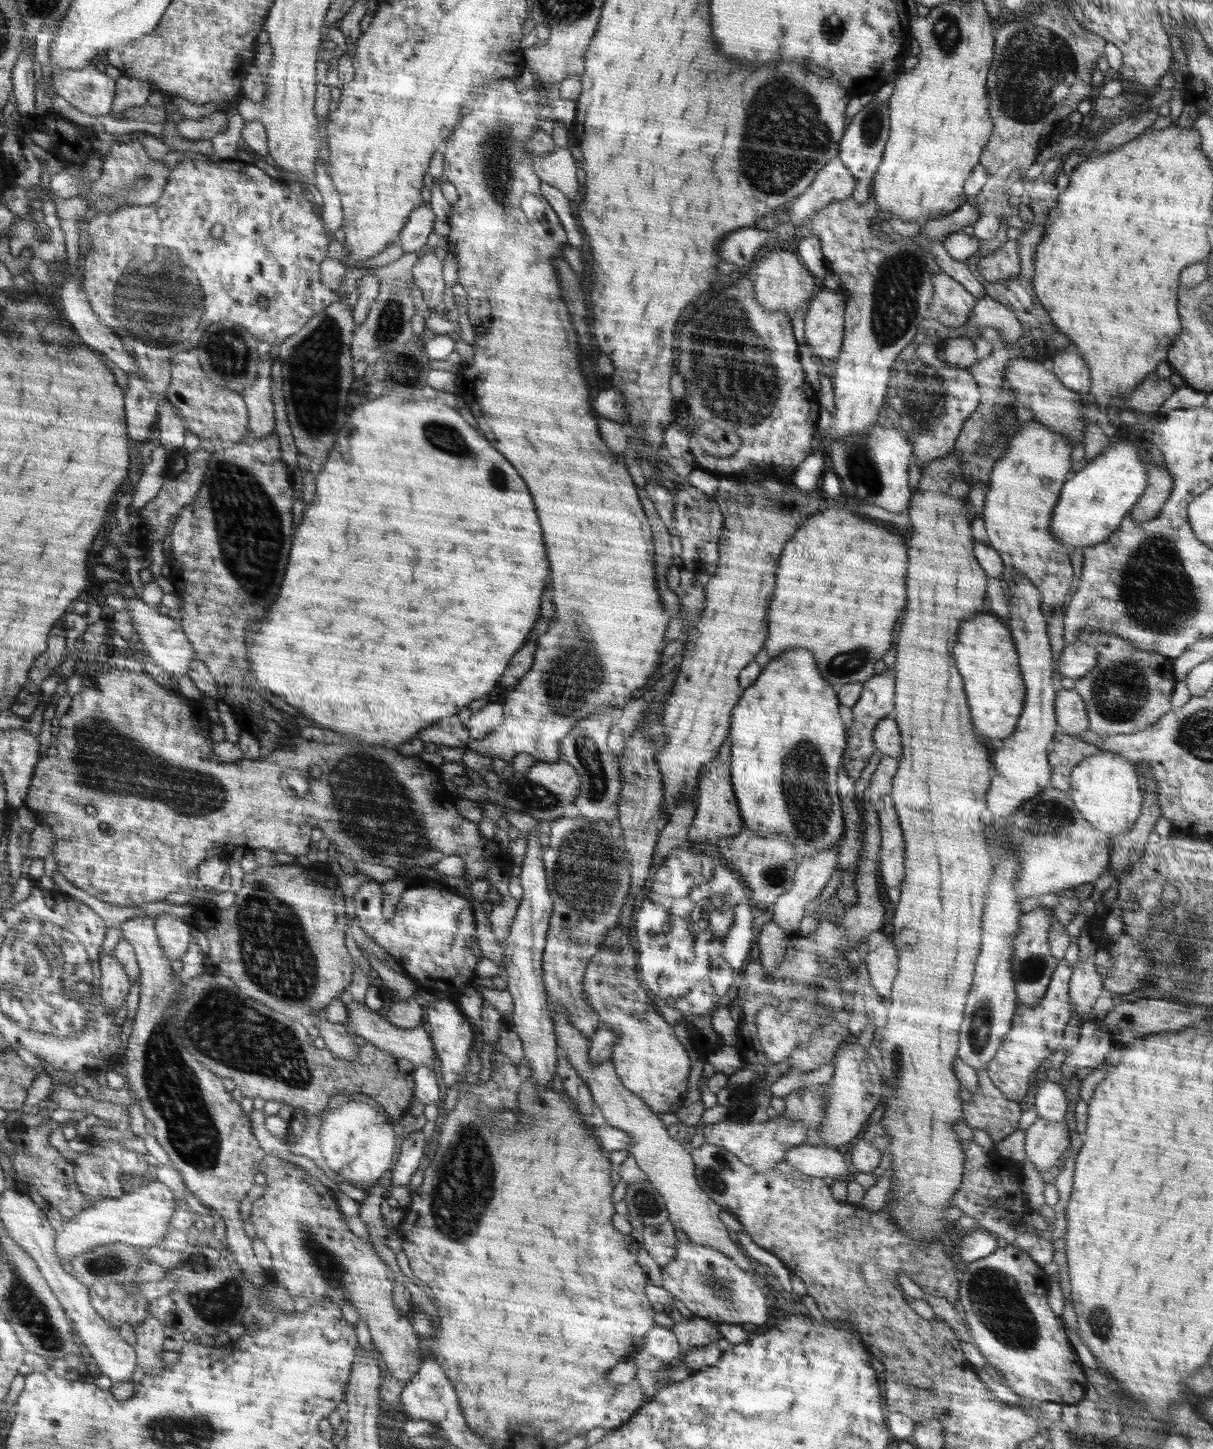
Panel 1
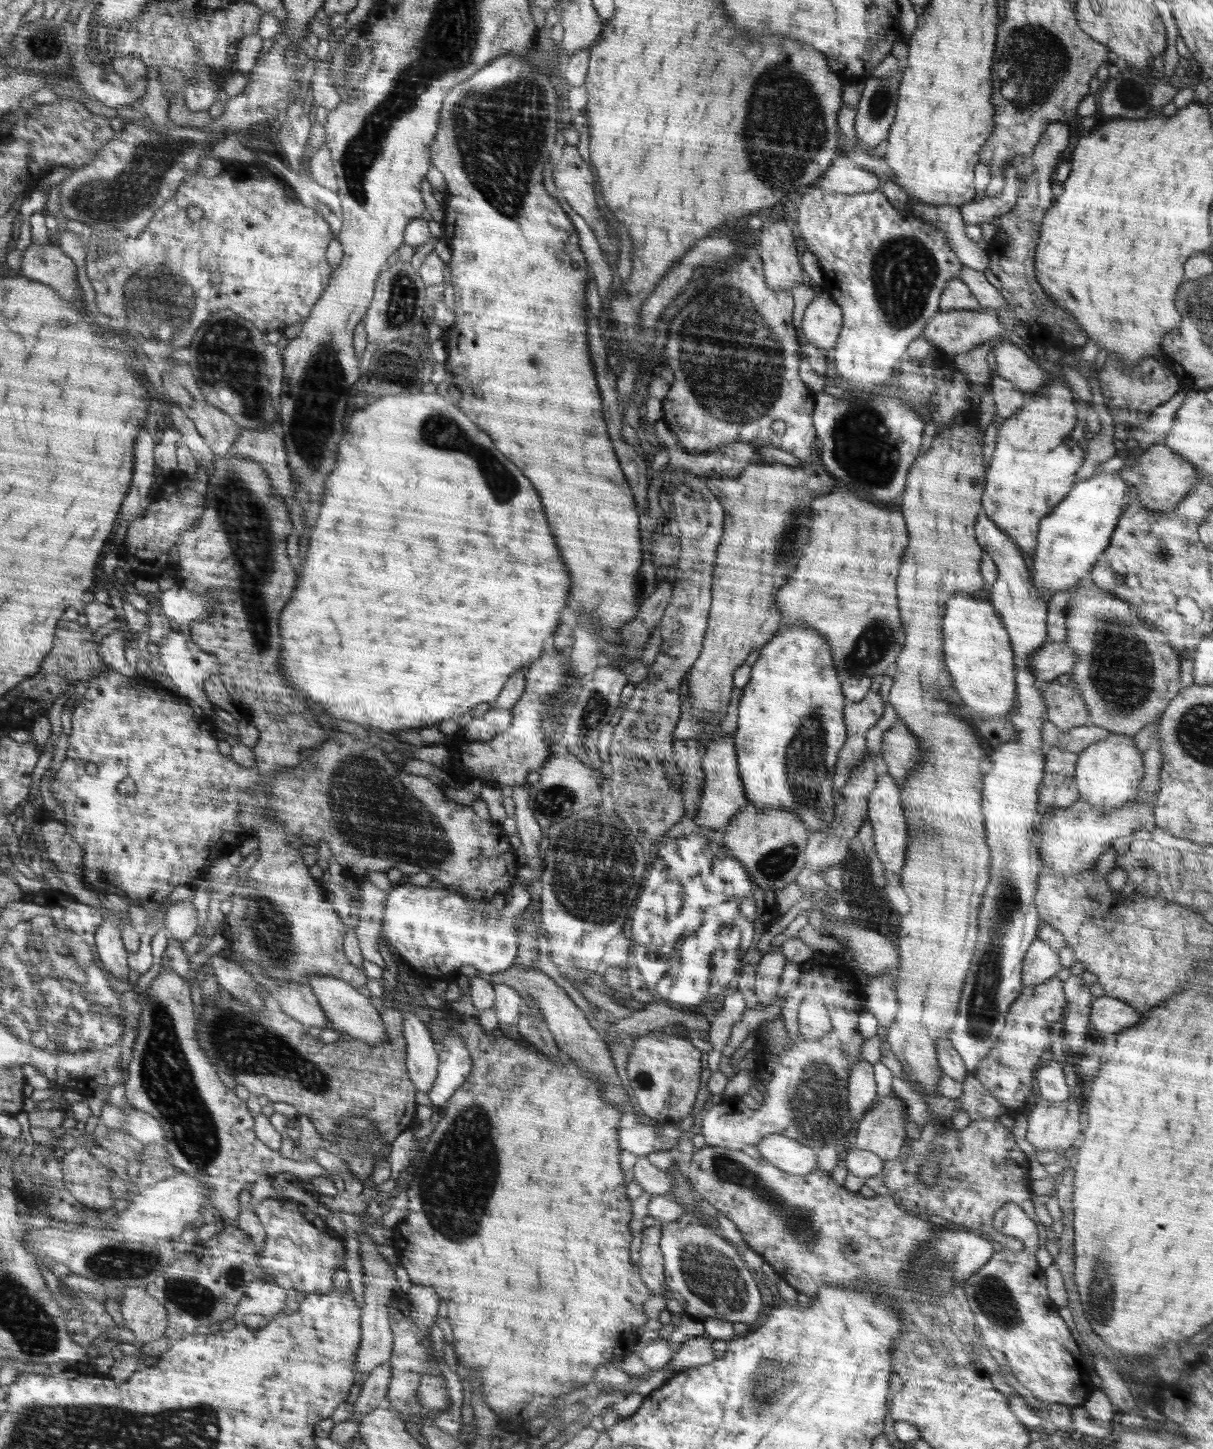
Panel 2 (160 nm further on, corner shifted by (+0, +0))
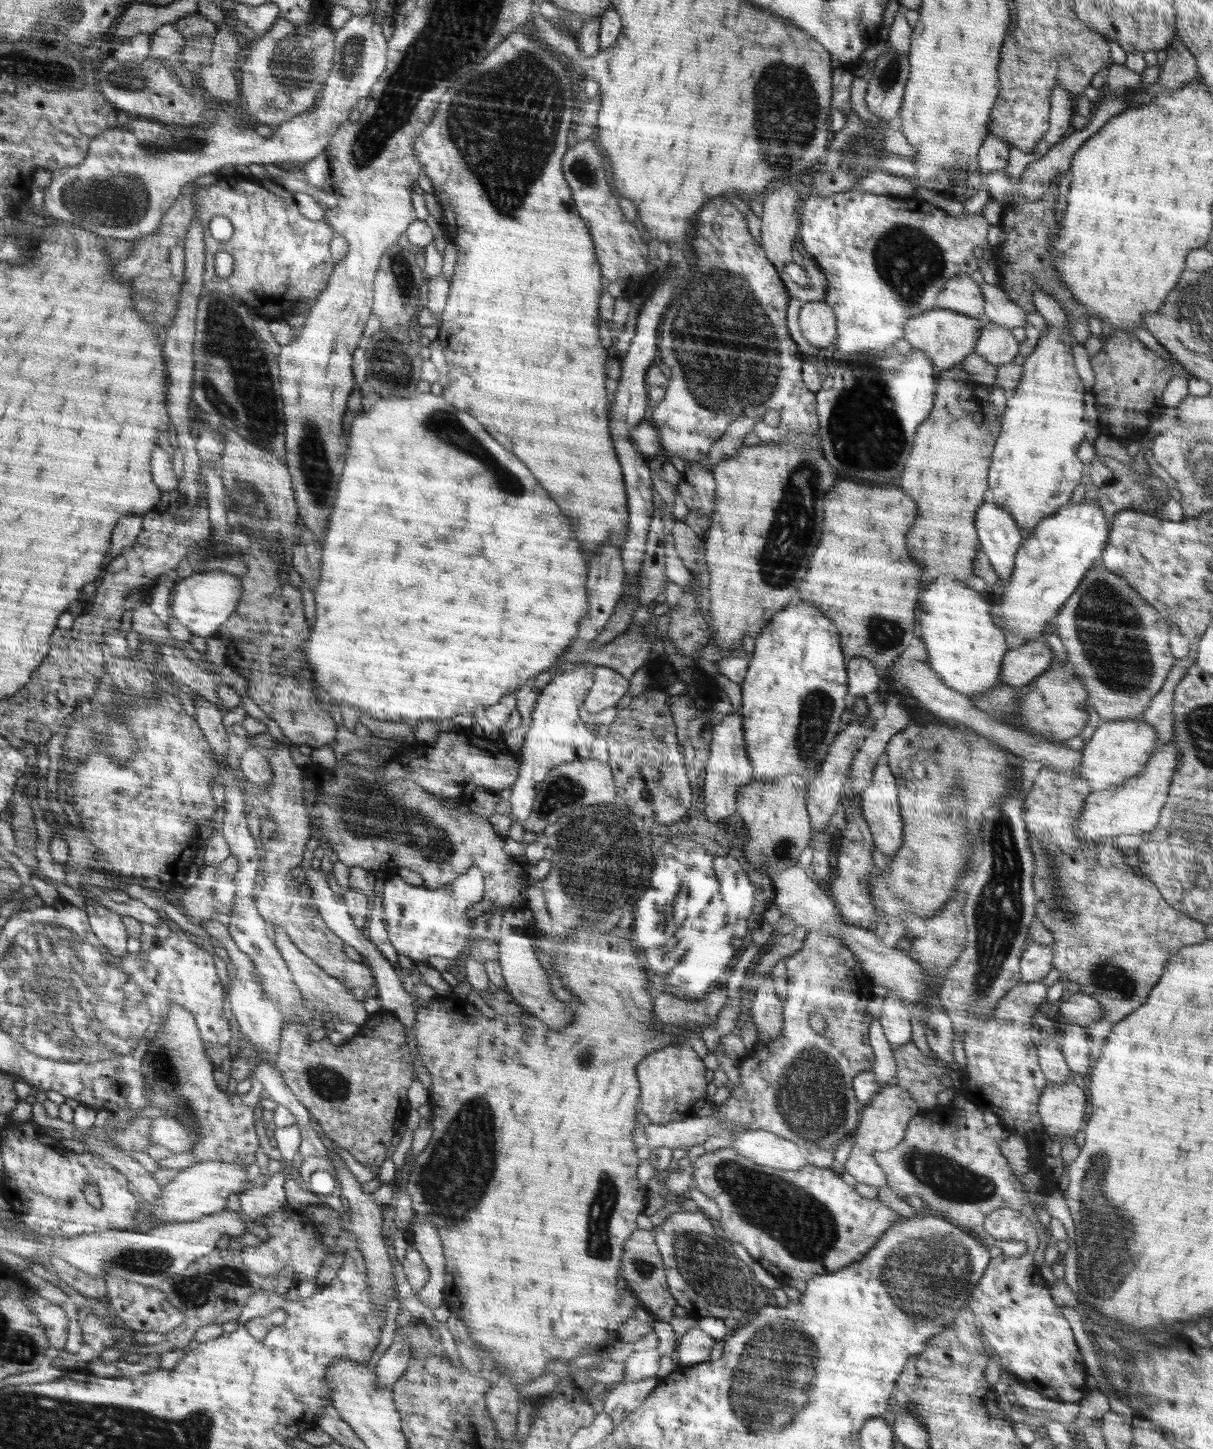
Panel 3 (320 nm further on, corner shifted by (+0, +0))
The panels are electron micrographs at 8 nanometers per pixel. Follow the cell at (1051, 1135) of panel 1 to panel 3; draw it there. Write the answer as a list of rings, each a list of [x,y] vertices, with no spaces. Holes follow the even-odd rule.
[[[1072,1075],[1062,1084],[1048,1083],[1042,1091],[1038,1101],[1038,1112],[1043,1124],[1044,1135],[1050,1138],[1056,1147],[1059,1146],[1062,1137],[1072,1137],[1084,1128],[1084,1112],[1086,1110],[1087,1097],[1084,1091],[1076,1085]]]

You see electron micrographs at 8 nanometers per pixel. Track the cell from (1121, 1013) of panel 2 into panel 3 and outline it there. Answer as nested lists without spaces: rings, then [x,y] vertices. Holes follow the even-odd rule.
[[[1075,993],[1058,1006],[1059,1019],[1064,1023],[1076,1023],[1084,1027],[1103,1017],[1101,1004],[1092,996]]]

